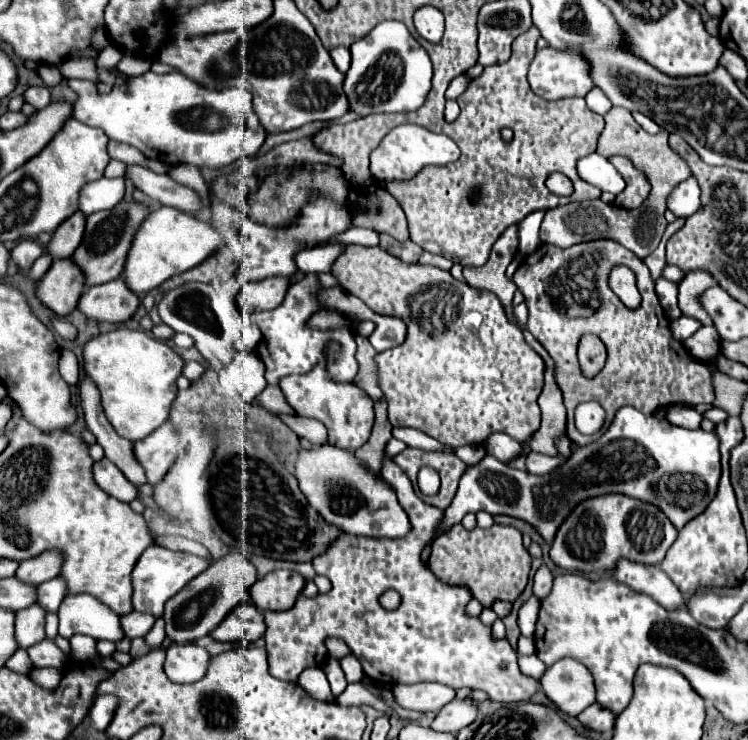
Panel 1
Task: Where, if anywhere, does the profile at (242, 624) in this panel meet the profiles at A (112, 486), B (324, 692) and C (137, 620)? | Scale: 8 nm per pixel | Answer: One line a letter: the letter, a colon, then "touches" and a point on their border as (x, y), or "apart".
A: apart
B: apart
C: apart

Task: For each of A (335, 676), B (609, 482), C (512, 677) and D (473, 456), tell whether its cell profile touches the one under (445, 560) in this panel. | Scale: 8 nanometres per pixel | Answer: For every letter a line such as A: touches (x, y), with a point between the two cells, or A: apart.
A: apart
B: touches (450, 528)
C: touches (449, 583)
D: apart

